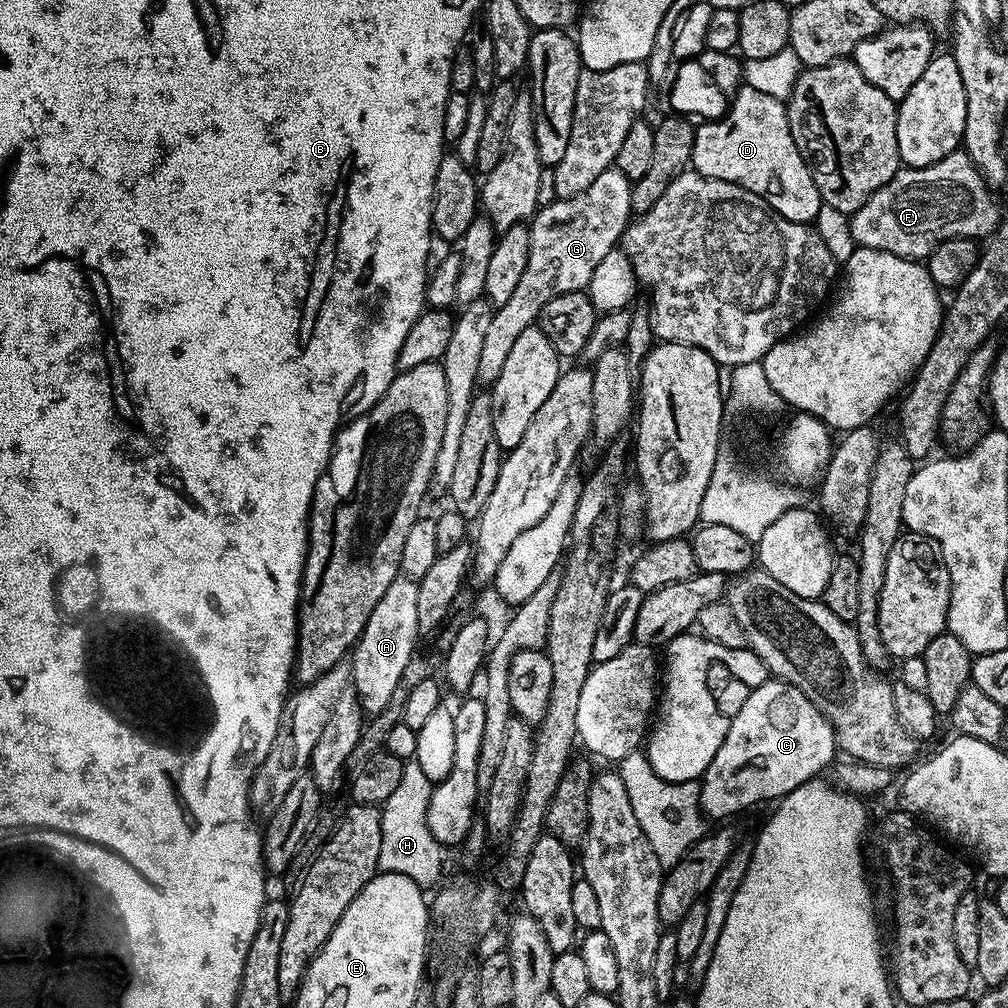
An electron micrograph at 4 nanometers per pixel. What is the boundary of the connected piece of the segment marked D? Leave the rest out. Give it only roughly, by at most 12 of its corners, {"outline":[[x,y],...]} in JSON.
{"outline":[[747,86],[691,167],[812,224],[820,191],[785,101]]}

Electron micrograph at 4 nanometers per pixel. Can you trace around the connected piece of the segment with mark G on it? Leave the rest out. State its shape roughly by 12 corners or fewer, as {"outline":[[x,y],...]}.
{"outline":[[613,166],[532,217],[530,258],[492,313],[477,381],[495,384],[550,298],[587,289],[633,219]]}

